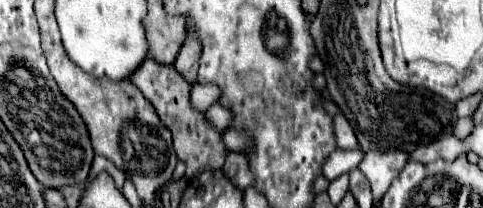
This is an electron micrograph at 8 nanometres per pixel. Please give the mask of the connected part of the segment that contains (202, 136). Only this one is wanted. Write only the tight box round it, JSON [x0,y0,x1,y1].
[129,58,225,178]

